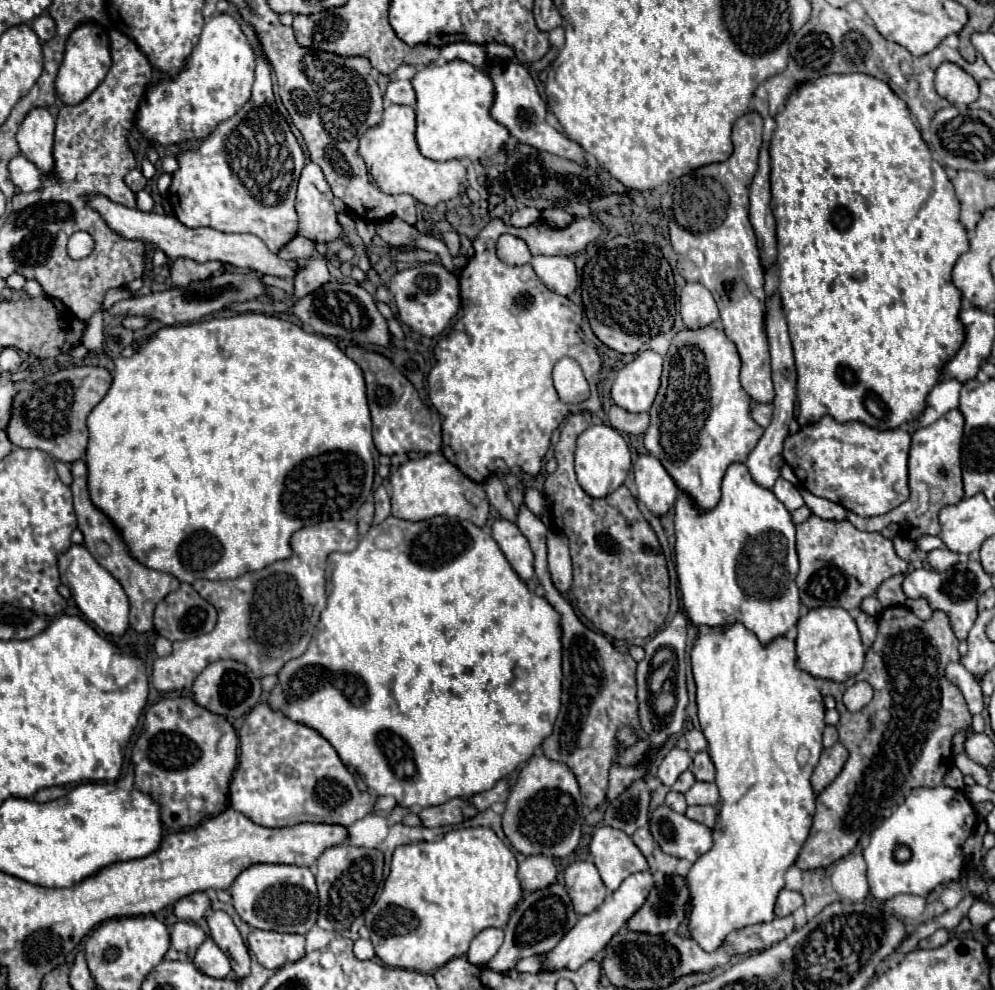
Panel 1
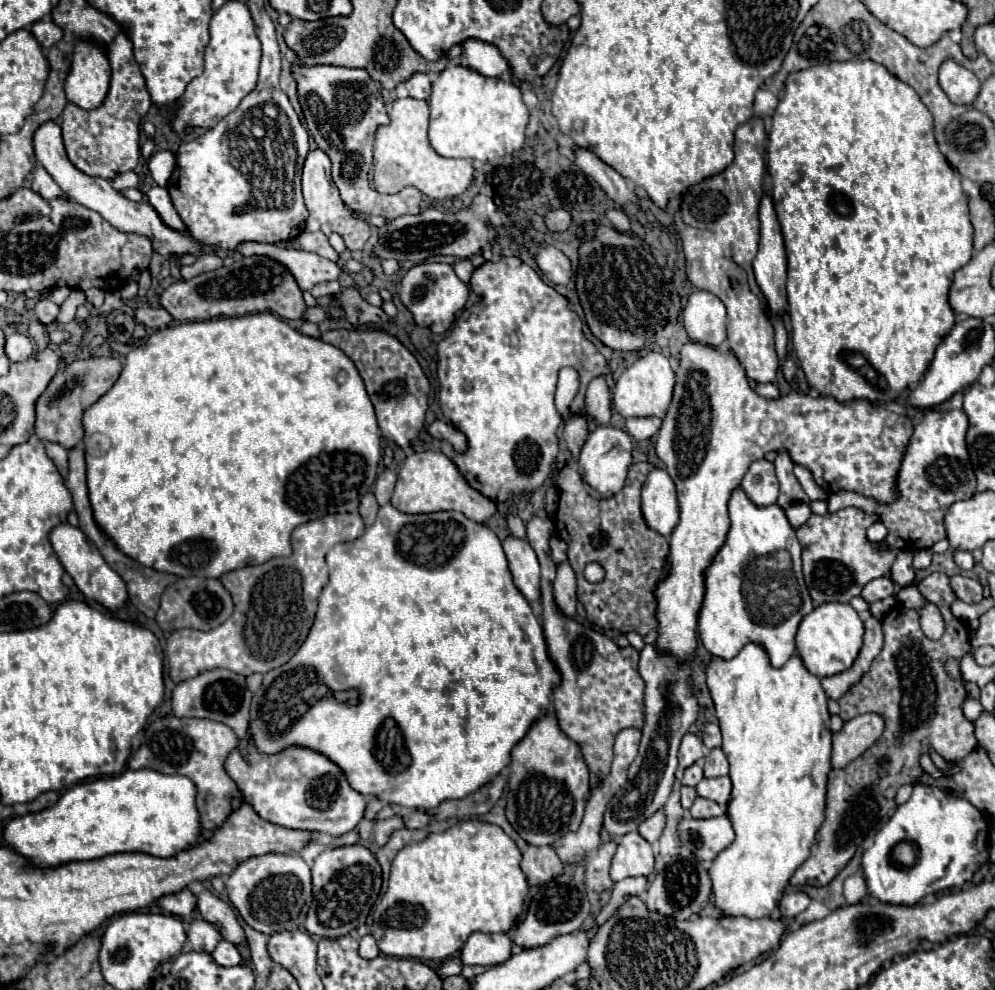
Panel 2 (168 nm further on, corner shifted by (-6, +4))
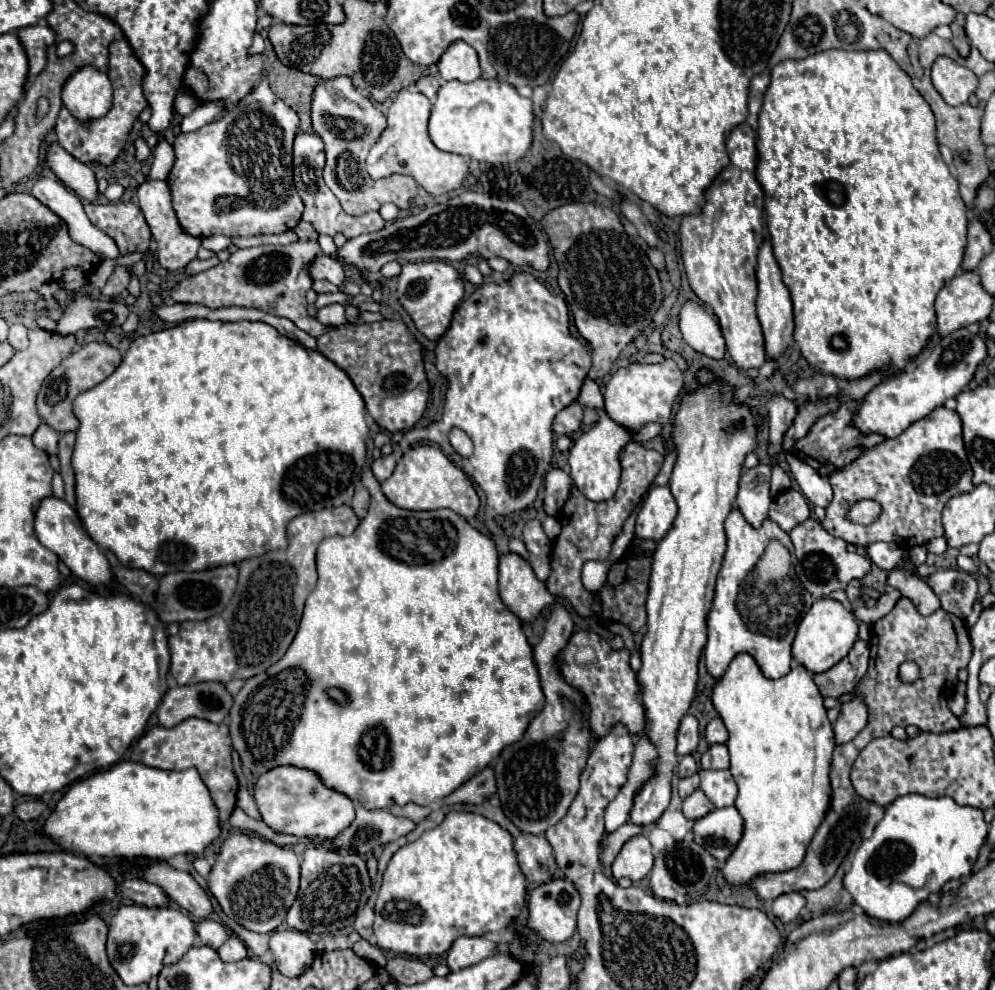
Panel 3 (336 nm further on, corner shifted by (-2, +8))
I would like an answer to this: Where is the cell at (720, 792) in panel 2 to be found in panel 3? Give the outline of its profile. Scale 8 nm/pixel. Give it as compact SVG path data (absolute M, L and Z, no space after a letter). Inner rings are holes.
M701 770L701 790L715 804L715 808L733 806L737 798L737 784L729 770Z

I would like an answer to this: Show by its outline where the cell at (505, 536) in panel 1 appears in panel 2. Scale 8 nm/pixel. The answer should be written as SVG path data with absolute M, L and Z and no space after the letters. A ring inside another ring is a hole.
M507 536L503 540L503 550L507 554L515 586L529 602L539 600L539 560L535 558L535 550L531 550L531 544L523 538Z

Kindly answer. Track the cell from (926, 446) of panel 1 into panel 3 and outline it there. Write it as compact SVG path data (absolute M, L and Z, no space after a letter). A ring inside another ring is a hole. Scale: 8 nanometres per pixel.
M939 406L927 418L913 422L897 438L883 440L881 444L863 450L863 454L859 454L859 458L855 458L851 464L839 470L833 470L829 476L829 482L833 486L833 502L829 504L827 516L821 524L829 534L843 538L845 542L857 544L857 546L865 546L869 542L879 542L879 540L895 542L901 548L913 548L915 544L927 544L931 538L943 536L941 510L945 508L951 496L973 490L971 478L973 478L973 470L967 462L967 452L963 446L961 420L955 410L947 410L945 406ZM859 500L875 500L881 506L881 516L875 522L871 522L871 526L861 526L847 518L849 508Z

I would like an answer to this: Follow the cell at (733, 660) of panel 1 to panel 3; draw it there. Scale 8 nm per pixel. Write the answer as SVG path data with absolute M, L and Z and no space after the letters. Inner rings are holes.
M739 654L733 658L725 676L715 684L713 706L729 730L727 748L731 754L731 774L739 786L735 808L745 820L743 838L723 868L725 880L731 884L749 884L757 874L797 868L831 802L829 766L835 736L813 676L803 666L793 666L787 676L769 680L749 654Z

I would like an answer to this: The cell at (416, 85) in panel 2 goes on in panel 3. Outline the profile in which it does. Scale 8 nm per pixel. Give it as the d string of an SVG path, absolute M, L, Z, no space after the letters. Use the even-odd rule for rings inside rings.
M423 76L423 78L415 84L415 88L417 88L419 92L423 92L431 102L435 100L439 86L441 86L441 82L439 82L439 78L435 78L435 76Z

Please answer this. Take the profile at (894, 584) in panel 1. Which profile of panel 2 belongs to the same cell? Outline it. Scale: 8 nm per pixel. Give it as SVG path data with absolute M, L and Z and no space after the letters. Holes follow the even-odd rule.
M875 578L875 580L871 580L869 584L863 586L861 598L865 598L871 604L871 602L877 602L877 600L889 598L893 594L895 594L895 586L893 586L891 578Z

